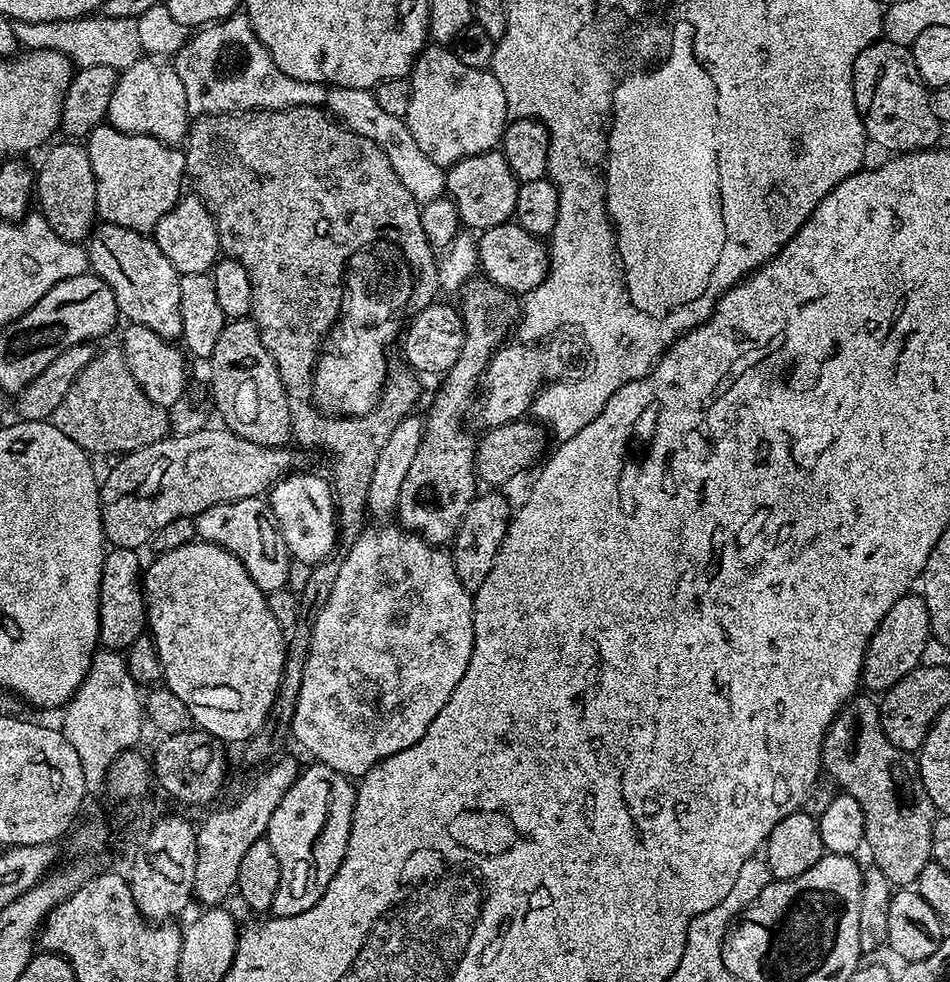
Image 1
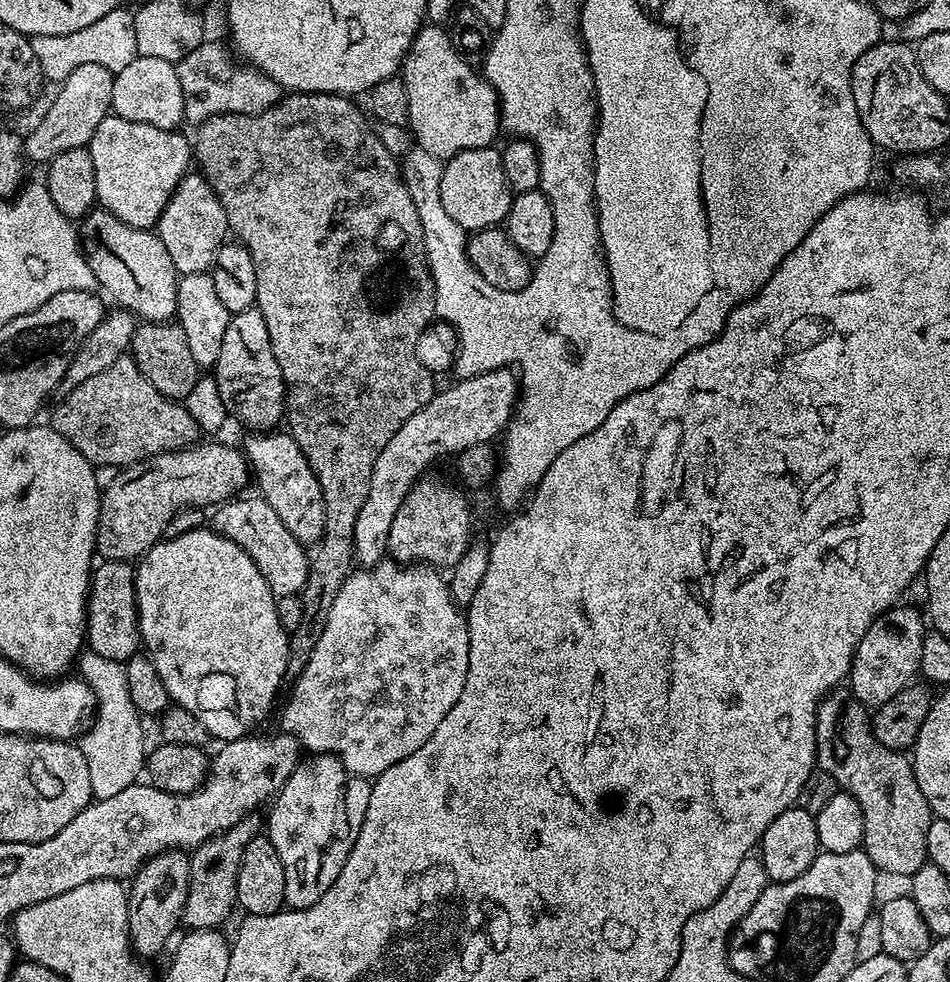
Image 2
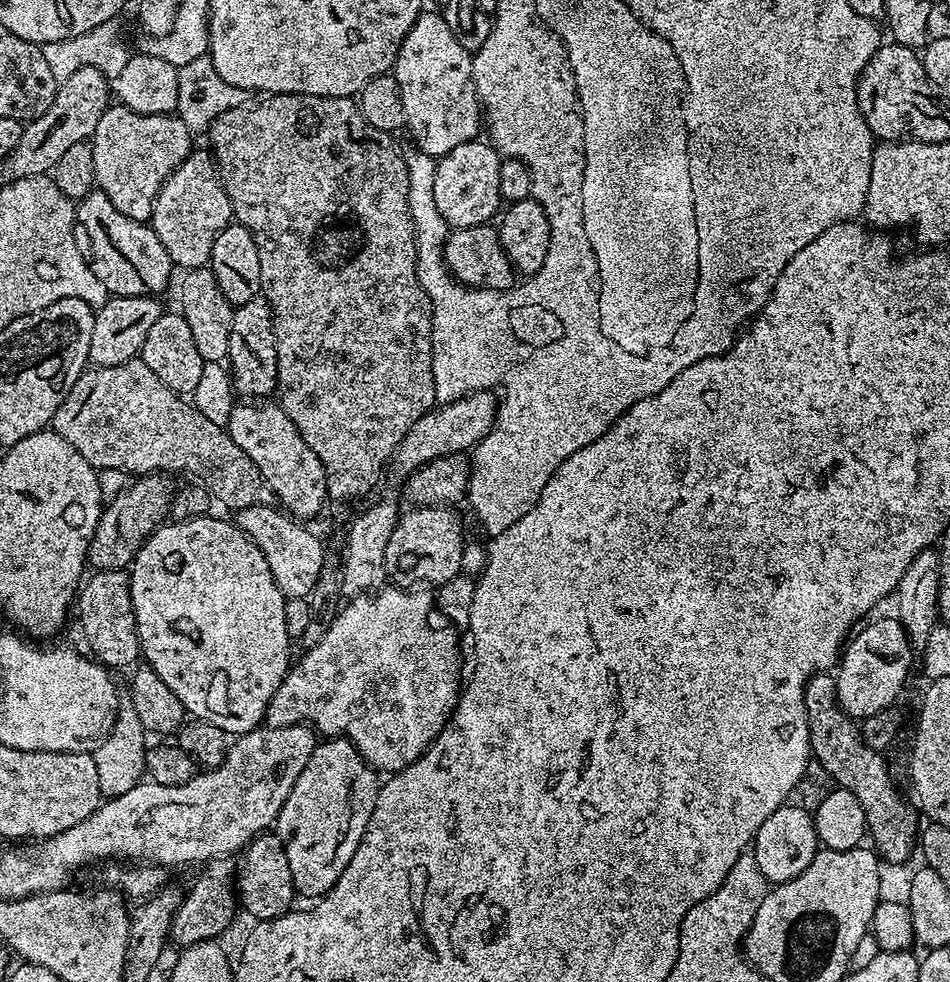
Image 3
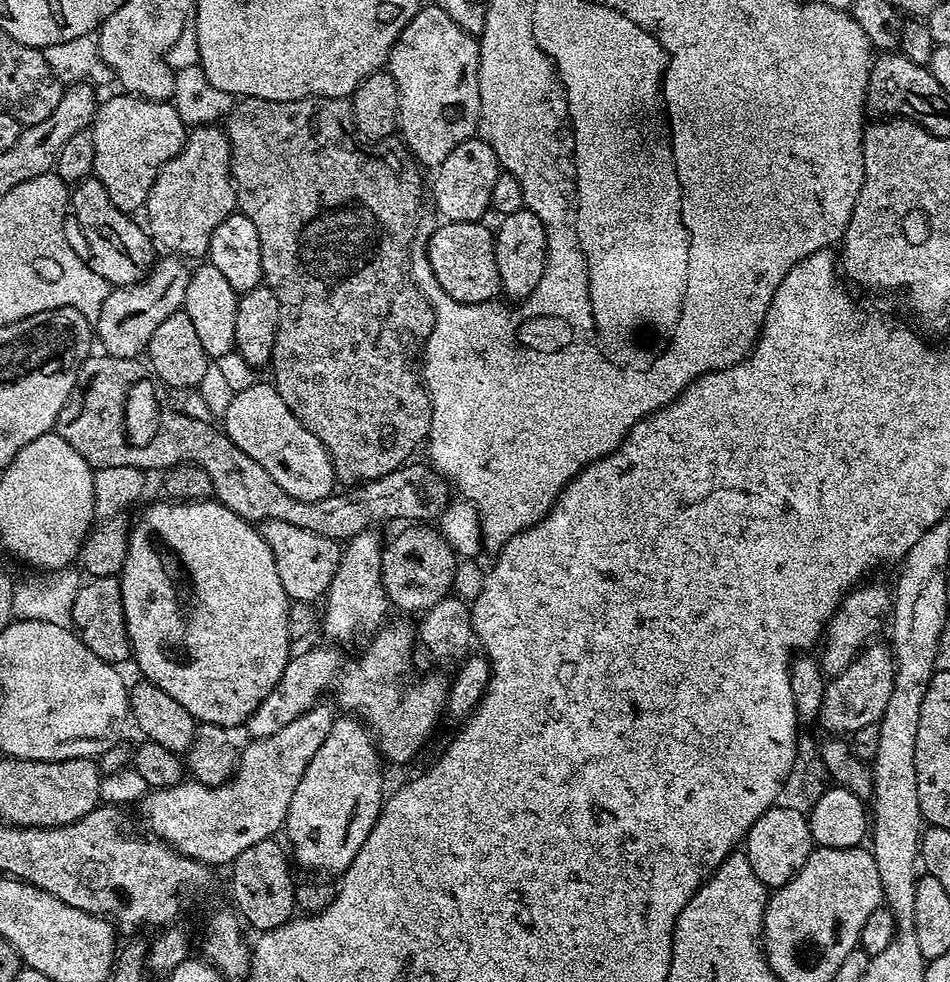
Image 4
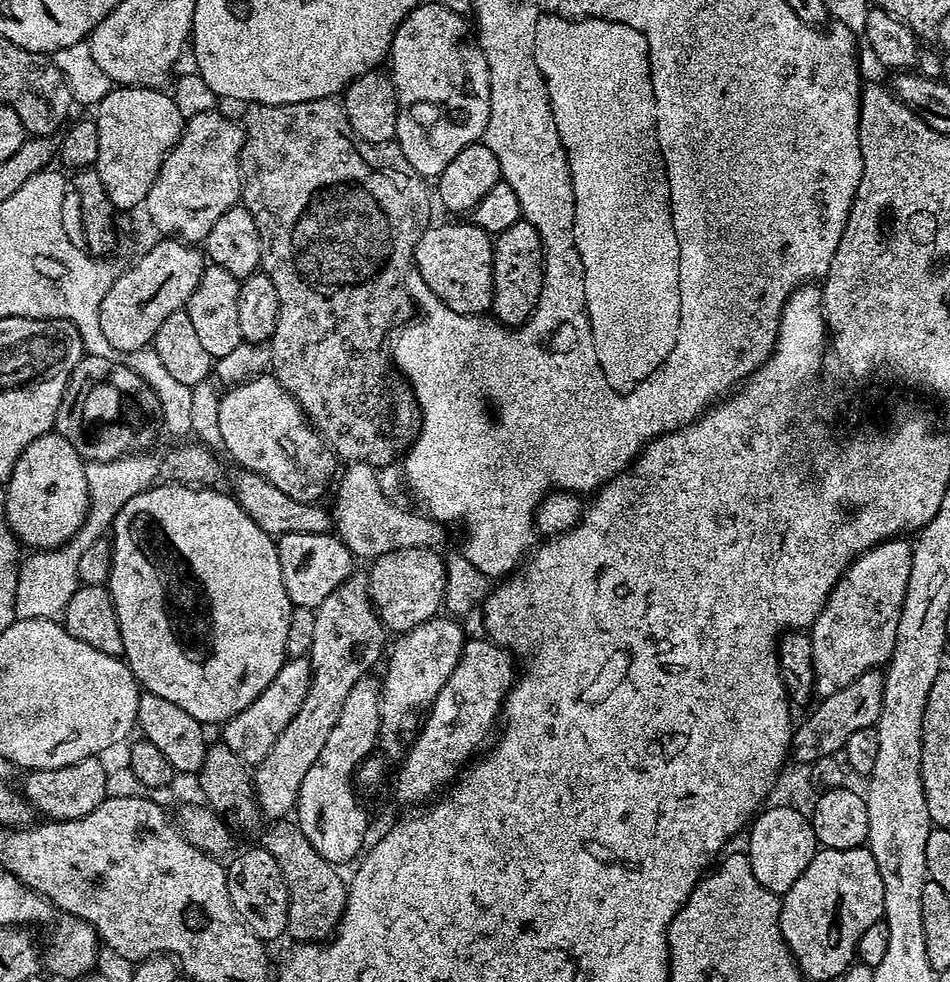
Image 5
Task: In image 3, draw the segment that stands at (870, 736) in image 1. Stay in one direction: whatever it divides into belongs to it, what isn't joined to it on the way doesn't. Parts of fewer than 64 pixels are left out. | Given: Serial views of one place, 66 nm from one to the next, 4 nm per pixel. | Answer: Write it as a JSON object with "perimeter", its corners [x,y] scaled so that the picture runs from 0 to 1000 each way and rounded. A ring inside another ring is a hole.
{"perimeter":[[[860,686],[846,696],[846,718],[851,724],[851,746],[858,777],[874,788],[877,799],[895,804],[914,831],[913,850],[927,877],[947,880],[966,859],[966,827],[943,808],[943,794],[935,783],[932,767],[921,766],[905,749],[902,734],[880,716],[880,695],[875,687]]]}

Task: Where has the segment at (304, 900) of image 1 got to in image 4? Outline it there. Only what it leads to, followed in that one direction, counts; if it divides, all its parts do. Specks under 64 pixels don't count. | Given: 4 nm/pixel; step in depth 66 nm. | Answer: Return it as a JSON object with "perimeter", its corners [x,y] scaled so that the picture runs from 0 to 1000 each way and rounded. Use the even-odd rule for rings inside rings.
{"perimeter":[[[366,727],[359,730],[351,732],[343,756],[326,772],[326,780],[322,780],[322,788],[318,788],[318,796],[314,796],[309,813],[305,813],[305,825],[299,834],[311,879],[328,888],[363,888],[392,848],[406,814],[399,786],[402,771],[392,746],[378,732]]]}

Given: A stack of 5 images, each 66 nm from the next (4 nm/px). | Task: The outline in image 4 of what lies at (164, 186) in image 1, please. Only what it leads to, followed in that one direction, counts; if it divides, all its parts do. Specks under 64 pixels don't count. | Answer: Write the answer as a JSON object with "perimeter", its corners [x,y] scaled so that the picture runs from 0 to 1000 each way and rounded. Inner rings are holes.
{"perimeter":[[[118,98],[101,111],[101,124],[95,133],[99,141],[100,182],[112,189],[116,206],[136,218],[151,213],[156,199],[175,165],[194,152],[196,127],[181,104],[155,102],[148,98]]]}

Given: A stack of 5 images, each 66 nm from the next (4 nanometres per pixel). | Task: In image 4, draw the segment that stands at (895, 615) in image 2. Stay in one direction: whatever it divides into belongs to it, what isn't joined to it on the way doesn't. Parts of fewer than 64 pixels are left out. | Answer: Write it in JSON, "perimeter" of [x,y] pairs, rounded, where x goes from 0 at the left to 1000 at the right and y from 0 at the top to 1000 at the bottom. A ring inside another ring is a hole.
{"perimeter":[[[918,654],[906,660],[891,682],[868,696],[862,732],[867,733],[872,747],[896,747],[917,737],[925,738],[943,689],[943,669],[934,655],[926,655]]]}

